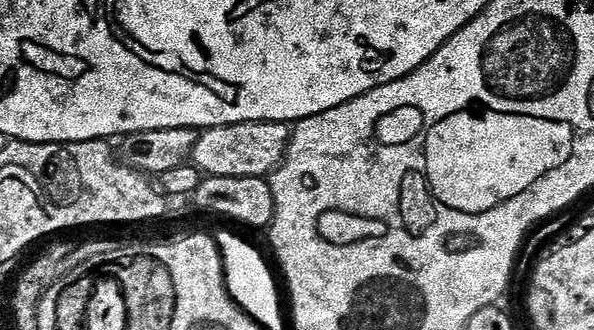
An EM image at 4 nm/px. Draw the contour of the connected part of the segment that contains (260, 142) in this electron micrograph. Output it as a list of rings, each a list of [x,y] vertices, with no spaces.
[[[272,120],[205,128],[196,137],[191,163],[195,164],[205,177],[268,178],[284,161],[291,136],[292,128],[288,124],[276,124]]]

